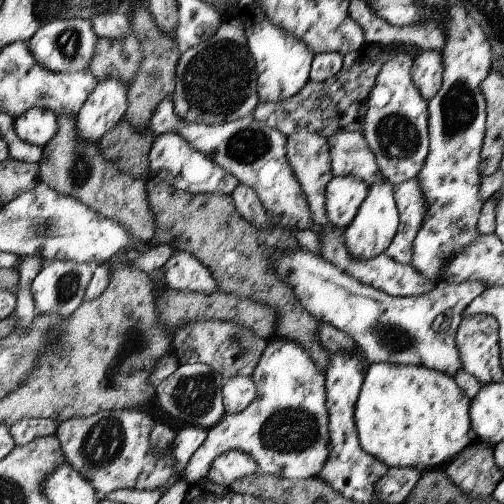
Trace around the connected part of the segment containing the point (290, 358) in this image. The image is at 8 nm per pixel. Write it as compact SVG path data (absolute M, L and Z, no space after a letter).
M274 336L253 371L252 380L257 388L257 397L240 413L225 413L222 421L207 430L207 438L200 449L190 458L183 476L189 484L208 478L219 455L233 449L250 453L257 462L258 473L283 477L289 480L307 480L319 477L330 460L330 416L327 404L325 374L315 363L304 346L297 341Z

